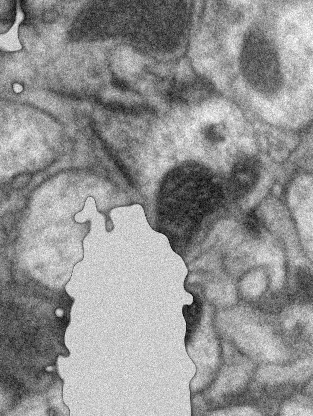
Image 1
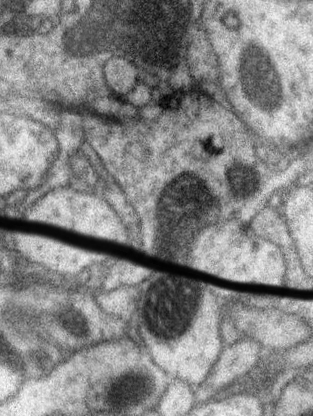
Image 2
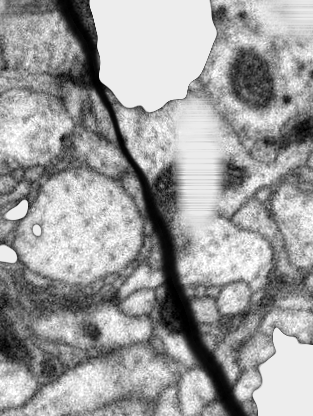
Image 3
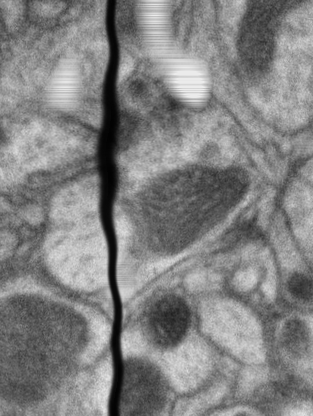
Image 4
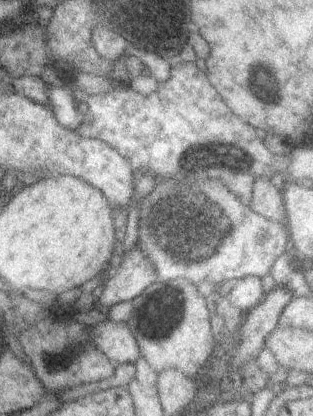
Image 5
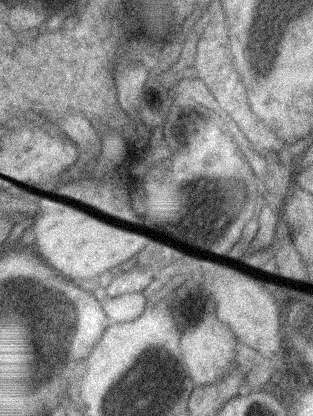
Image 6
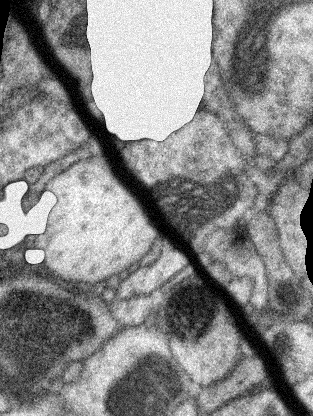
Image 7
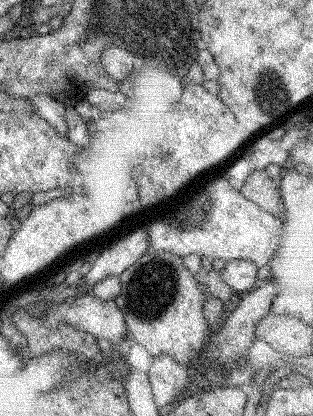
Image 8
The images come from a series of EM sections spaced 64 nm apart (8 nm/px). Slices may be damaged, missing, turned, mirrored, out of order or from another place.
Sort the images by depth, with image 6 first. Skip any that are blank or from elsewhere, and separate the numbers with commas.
6, 4, 7, 1, 2, 3, 8, 5

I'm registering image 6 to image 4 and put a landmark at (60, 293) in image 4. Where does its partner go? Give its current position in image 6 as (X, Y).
(53, 277)

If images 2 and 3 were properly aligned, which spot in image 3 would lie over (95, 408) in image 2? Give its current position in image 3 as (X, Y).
(109, 408)

